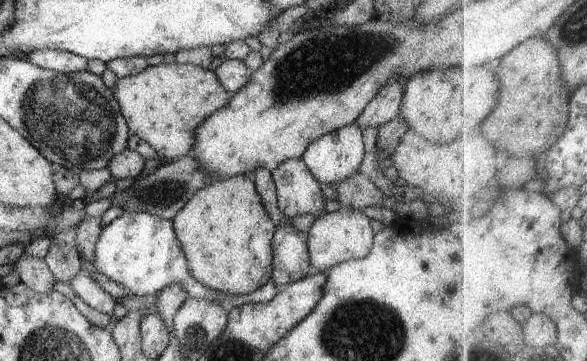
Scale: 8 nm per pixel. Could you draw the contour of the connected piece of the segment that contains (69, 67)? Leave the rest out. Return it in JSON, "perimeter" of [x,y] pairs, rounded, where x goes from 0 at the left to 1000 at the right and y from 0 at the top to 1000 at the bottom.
{"perimeter":[[[61,136],[46,155],[55,177],[102,205],[141,197],[147,191],[150,169],[141,155],[95,136]]]}

